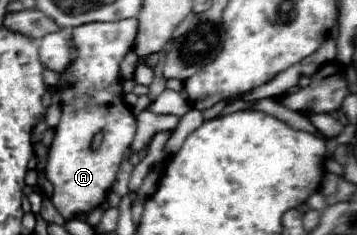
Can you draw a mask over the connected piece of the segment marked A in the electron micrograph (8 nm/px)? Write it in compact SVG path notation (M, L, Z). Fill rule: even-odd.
M137 19L113 23L85 23L73 29L77 59L61 73L61 121L55 127L55 139L49 149L45 177L53 183L53 205L63 219L89 213L103 203L105 193L115 181L123 153L135 137L135 115L123 101L119 65L133 49L137 37ZM95 133L103 133L97 149L91 149Z

